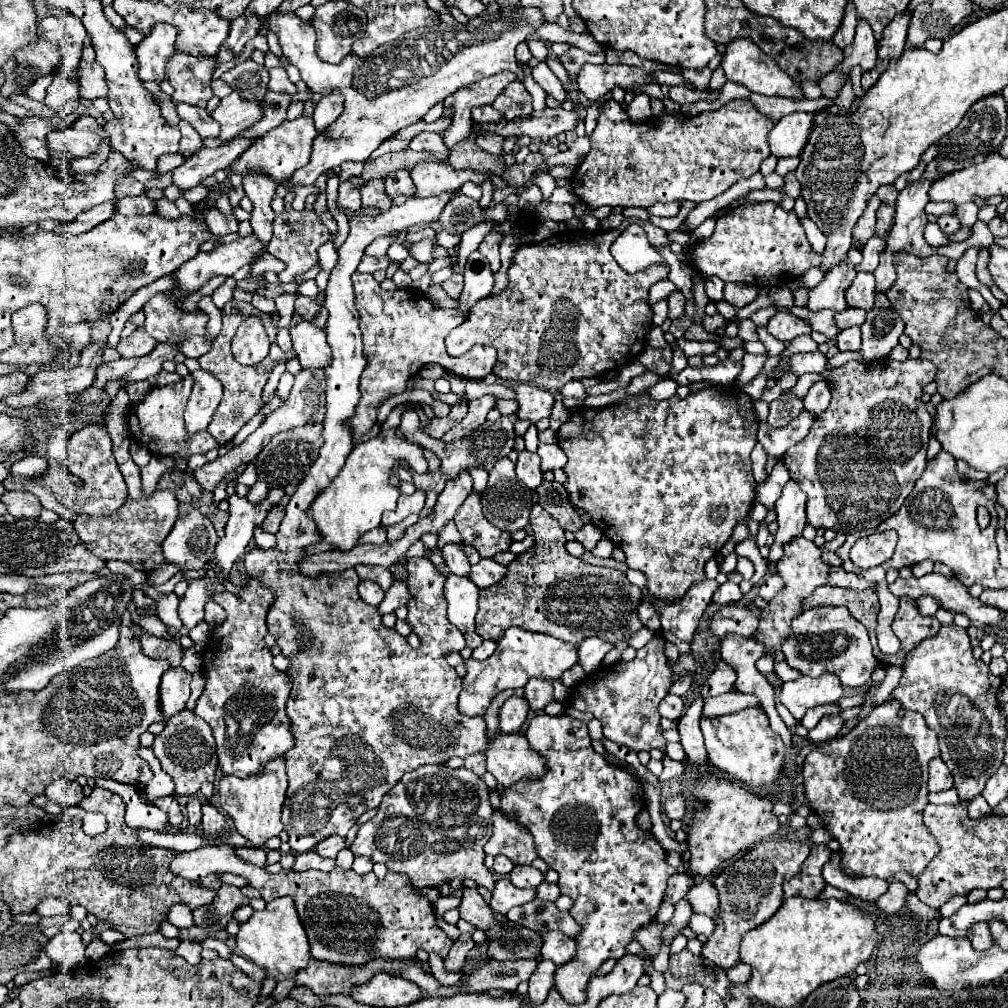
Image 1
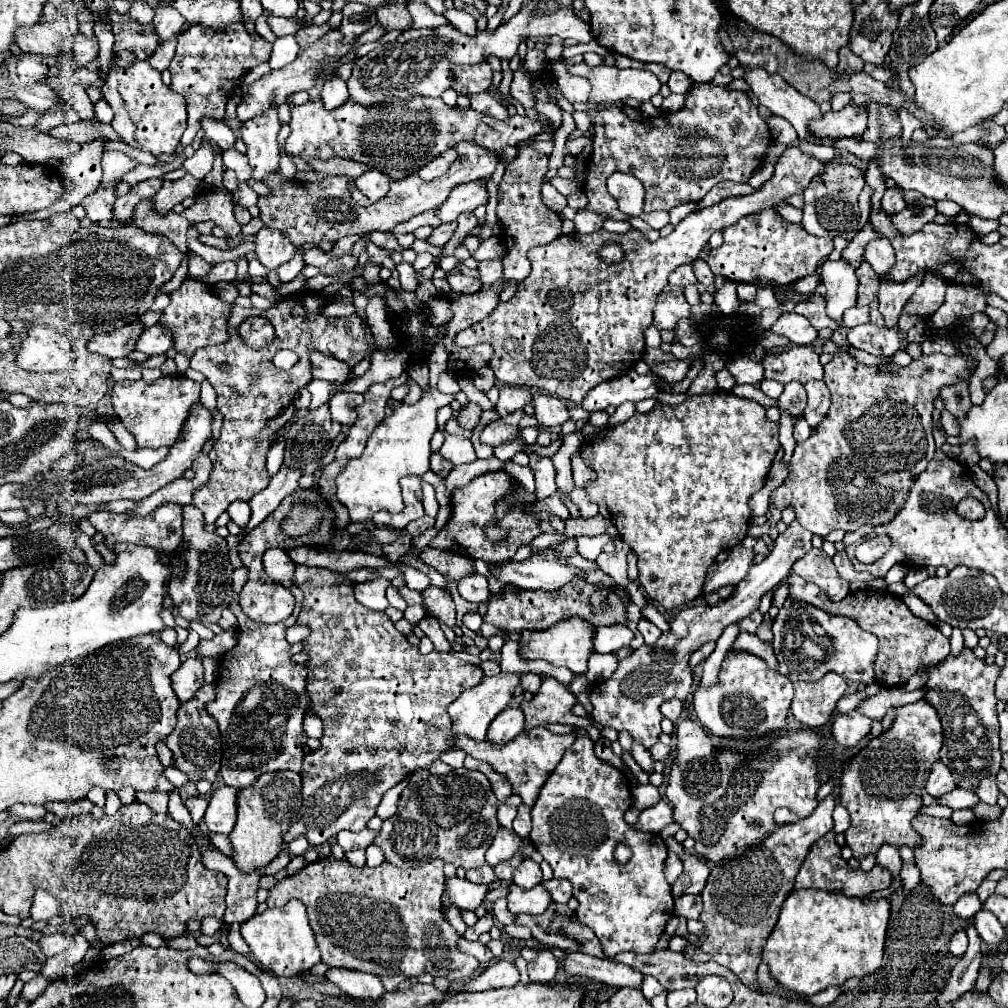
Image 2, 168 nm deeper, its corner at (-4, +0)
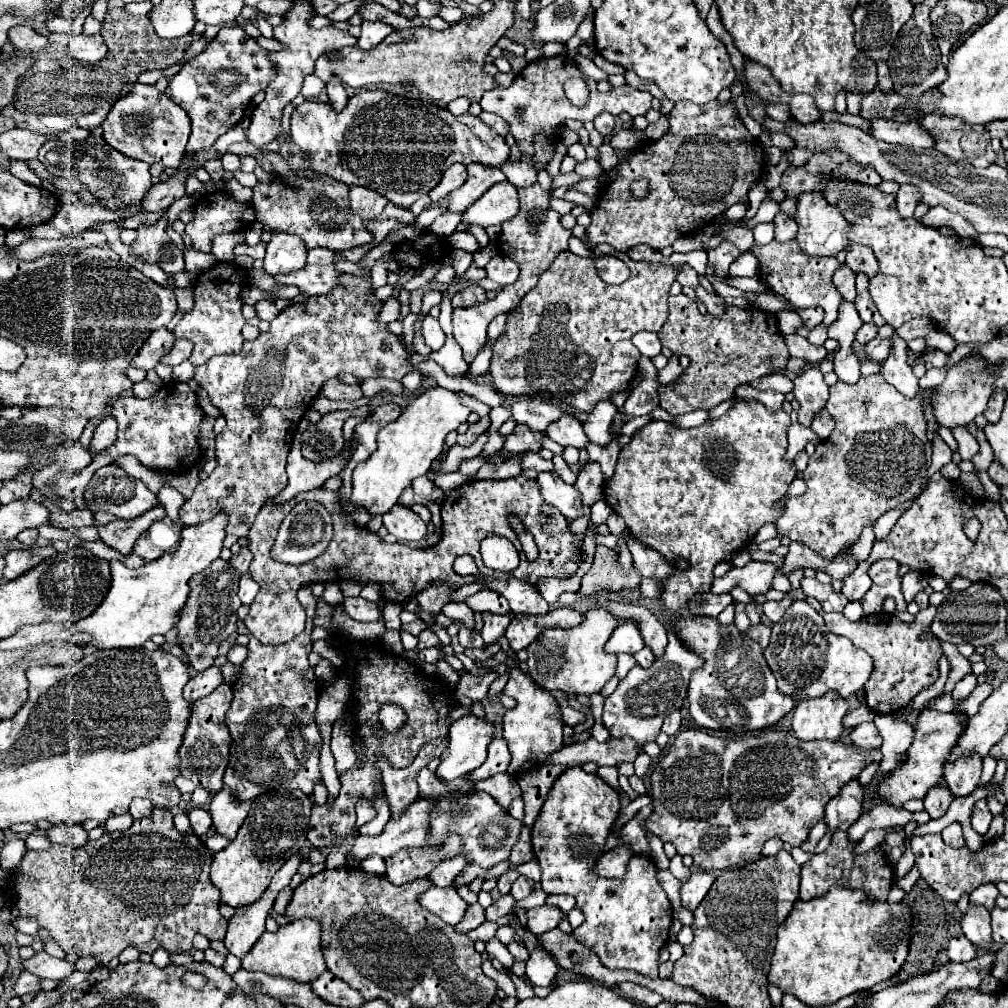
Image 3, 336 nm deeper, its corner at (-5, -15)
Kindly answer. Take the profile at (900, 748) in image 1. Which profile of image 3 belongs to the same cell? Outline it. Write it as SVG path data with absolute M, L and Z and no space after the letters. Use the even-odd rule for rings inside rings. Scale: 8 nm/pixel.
M921 710L913 730L915 730L915 736L907 750L907 758L895 770L887 772L877 786L879 802L889 804L893 808L903 808L905 802L909 802L913 798L923 798L927 788L939 784L939 780L943 778L945 760L947 760L949 752L953 750L953 746L959 738L959 732L963 730L963 718L955 712L945 714L945 712L937 712L937 710Z

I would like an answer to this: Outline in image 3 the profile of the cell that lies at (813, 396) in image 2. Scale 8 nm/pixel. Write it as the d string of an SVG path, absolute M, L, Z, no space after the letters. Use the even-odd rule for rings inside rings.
M825 408L813 416L811 430L813 430L821 440L825 440L825 438L831 434L831 430L833 430L833 428L835 428L835 422L833 422L831 414L829 414Z

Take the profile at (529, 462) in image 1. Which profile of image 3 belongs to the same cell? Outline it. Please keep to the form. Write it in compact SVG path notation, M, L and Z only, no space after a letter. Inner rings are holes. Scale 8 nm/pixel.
M539 472L537 476L537 484L539 484L539 492L543 496L543 500L555 508L559 508L559 512L567 518L567 520L575 520L585 516L585 506L577 494L577 490L571 490L573 486L565 484L557 474L551 472Z

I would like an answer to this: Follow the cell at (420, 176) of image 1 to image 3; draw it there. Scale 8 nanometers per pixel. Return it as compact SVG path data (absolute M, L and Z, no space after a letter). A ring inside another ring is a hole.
M451 164L451 166L445 170L441 182L429 192L429 198L431 198L431 200L441 200L441 198L447 196L451 190L459 188L465 178L467 178L465 166L463 166L463 164Z

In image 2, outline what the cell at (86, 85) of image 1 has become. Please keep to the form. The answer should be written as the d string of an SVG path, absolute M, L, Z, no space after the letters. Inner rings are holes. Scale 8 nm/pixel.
M78 33L76 41L74 41L74 55L76 55L76 61L82 63L82 65L94 61L98 57L98 41L96 41L96 37L86 37L86 35Z

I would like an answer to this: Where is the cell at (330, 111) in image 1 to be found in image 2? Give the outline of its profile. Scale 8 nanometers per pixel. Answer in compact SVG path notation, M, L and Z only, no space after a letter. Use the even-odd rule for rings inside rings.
M330 79L324 83L322 87L322 101L324 101L324 107L326 109L336 109L340 107L346 99L348 99L348 87L342 79Z

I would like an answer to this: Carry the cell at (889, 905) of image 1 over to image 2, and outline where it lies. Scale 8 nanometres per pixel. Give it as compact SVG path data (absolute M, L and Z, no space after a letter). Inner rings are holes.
M902 861L902 871L900 871L900 877L902 877L902 883L904 883L904 889L910 891L918 885L920 881L920 873L918 873L918 867L914 863L906 863Z

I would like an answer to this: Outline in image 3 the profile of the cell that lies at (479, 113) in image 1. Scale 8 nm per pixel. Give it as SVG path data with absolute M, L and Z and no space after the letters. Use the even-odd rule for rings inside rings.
M481 112L479 118L481 118L481 122L485 122L489 128L493 128L499 136L507 136L507 132L509 132L509 124L507 124L501 116L491 114L491 112Z

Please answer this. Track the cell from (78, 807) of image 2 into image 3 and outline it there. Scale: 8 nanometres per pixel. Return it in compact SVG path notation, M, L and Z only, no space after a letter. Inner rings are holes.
M57 824L47 830L47 838L53 844L69 844L69 846L83 846L87 842L87 830L81 824Z

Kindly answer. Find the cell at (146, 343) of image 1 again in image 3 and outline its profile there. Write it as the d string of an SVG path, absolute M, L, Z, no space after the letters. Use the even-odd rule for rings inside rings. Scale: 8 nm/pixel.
M185 338L175 340L175 344L173 344L171 352L169 352L167 356L163 356L163 358L161 358L161 364L167 364L167 366L177 366L177 364L181 364L183 360L187 360L187 358L189 358L191 348L193 348L191 340L185 340Z

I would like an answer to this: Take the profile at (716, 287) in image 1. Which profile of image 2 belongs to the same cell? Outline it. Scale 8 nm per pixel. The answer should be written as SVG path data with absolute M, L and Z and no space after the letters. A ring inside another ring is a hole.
M694 259L692 261L692 271L694 271L696 279L702 285L706 285L706 287L712 287L714 285L714 273L710 273L710 267L702 259Z

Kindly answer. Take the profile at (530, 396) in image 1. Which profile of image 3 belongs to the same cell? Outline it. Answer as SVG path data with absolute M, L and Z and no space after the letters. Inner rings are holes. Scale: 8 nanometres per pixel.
M563 416L557 422L551 422L547 428L547 436L561 446L575 446L575 448L585 448L589 442L581 422L573 416Z

